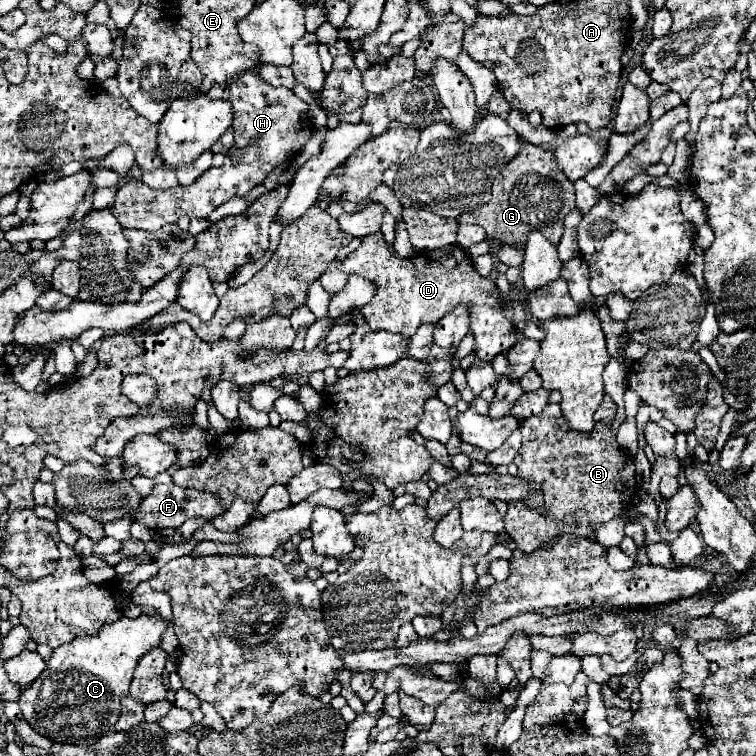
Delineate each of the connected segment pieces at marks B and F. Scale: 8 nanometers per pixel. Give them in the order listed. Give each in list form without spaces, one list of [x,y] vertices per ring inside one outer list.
[[[604,395],[599,410],[595,413],[594,428],[590,434],[572,430],[562,416],[562,410],[558,404],[548,404],[540,414],[530,416],[522,422],[522,448],[518,450],[514,464],[518,466],[518,476],[526,478],[528,482],[540,486],[544,490],[544,506],[548,508],[548,516],[542,516],[538,512],[532,512],[530,508],[524,508],[524,504],[510,504],[508,514],[504,518],[506,522],[506,534],[516,542],[520,552],[534,552],[538,550],[546,540],[572,532],[584,538],[592,538],[594,524],[610,522],[616,514],[626,510],[626,502],[634,498],[636,492],[636,468],[620,444],[616,442],[616,434],[612,432],[612,420],[618,414],[618,406],[614,400]]]
[[[166,472],[156,476],[154,482],[156,482],[154,490],[142,500],[140,512],[136,514],[136,522],[150,528],[150,530],[180,528],[190,518],[200,518],[204,522],[212,522],[214,518],[218,518],[218,516],[222,516],[226,512],[226,508],[220,504],[218,496],[212,496],[212,492],[198,492],[194,488],[176,486]]]

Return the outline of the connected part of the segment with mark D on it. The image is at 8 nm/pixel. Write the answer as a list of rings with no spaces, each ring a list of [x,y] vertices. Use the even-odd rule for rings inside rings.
[[[370,234],[366,238],[362,238],[362,244],[358,250],[354,250],[342,264],[340,262],[332,262],[328,266],[328,272],[324,272],[324,276],[320,278],[320,284],[324,286],[324,290],[328,294],[336,294],[346,286],[346,280],[350,274],[360,274],[364,278],[370,278],[376,282],[378,286],[378,294],[372,298],[370,304],[366,304],[362,308],[362,314],[366,318],[366,322],[370,324],[372,330],[386,330],[392,334],[404,334],[404,336],[414,336],[418,326],[426,324],[426,322],[438,322],[444,314],[448,314],[456,304],[468,304],[472,308],[470,312],[470,330],[474,334],[476,340],[476,356],[484,362],[492,362],[494,356],[508,352],[516,342],[516,328],[512,328],[512,320],[508,316],[504,316],[504,300],[500,298],[500,292],[494,284],[492,278],[482,278],[474,266],[472,260],[466,256],[466,252],[460,246],[448,246],[436,252],[424,252],[424,254],[416,254],[412,258],[400,258],[400,256],[390,256],[388,244],[384,242],[384,236],[378,234]]]

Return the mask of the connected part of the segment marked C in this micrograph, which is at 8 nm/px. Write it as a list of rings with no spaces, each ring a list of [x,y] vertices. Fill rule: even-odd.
[[[140,614],[138,618],[126,618],[112,624],[104,624],[104,628],[96,636],[78,636],[76,640],[56,648],[52,656],[46,660],[44,672],[38,676],[38,680],[32,684],[32,688],[24,688],[22,696],[18,700],[24,718],[28,724],[40,732],[48,740],[56,740],[60,744],[94,744],[104,736],[108,730],[114,730],[114,724],[120,716],[120,700],[128,694],[130,682],[134,676],[134,670],[138,666],[138,660],[148,654],[152,648],[160,646],[162,636],[166,632],[168,622],[156,614]]]

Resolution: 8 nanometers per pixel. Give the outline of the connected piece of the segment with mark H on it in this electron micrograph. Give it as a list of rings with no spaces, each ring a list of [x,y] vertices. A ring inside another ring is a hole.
[[[244,72],[230,84],[232,102],[232,130],[242,136],[242,152],[226,156],[224,166],[208,168],[200,180],[190,186],[176,186],[170,190],[152,190],[144,182],[134,180],[120,188],[114,204],[108,208],[118,218],[122,228],[158,230],[164,224],[176,222],[182,216],[208,218],[220,204],[234,196],[246,196],[252,188],[264,184],[266,176],[280,164],[288,164],[310,140],[312,122],[308,118],[308,104],[302,102],[288,88],[272,88],[264,84],[258,74]]]

